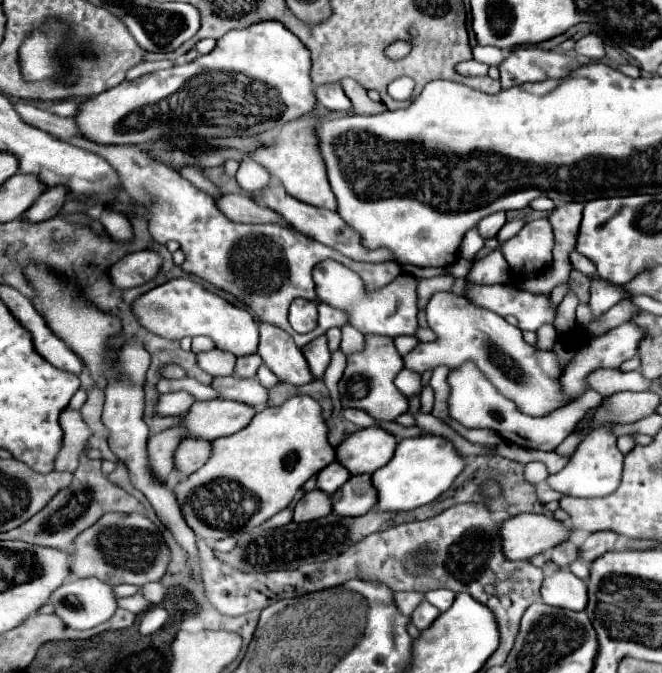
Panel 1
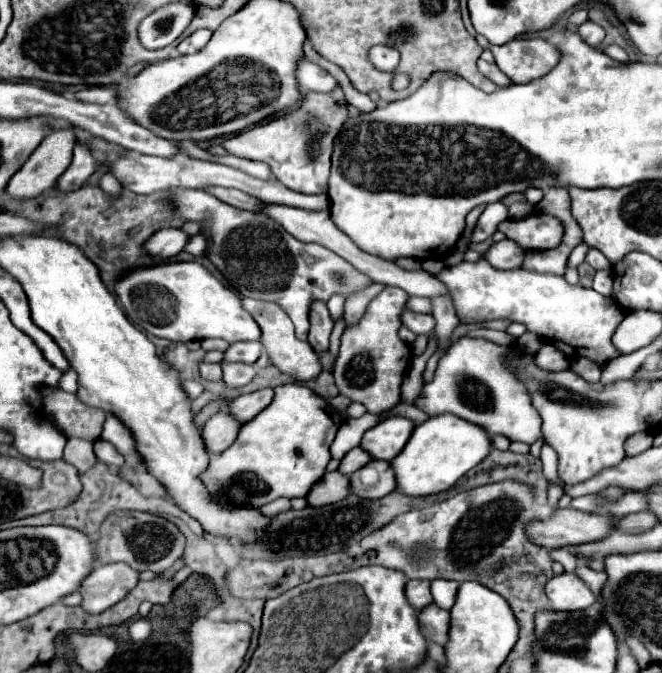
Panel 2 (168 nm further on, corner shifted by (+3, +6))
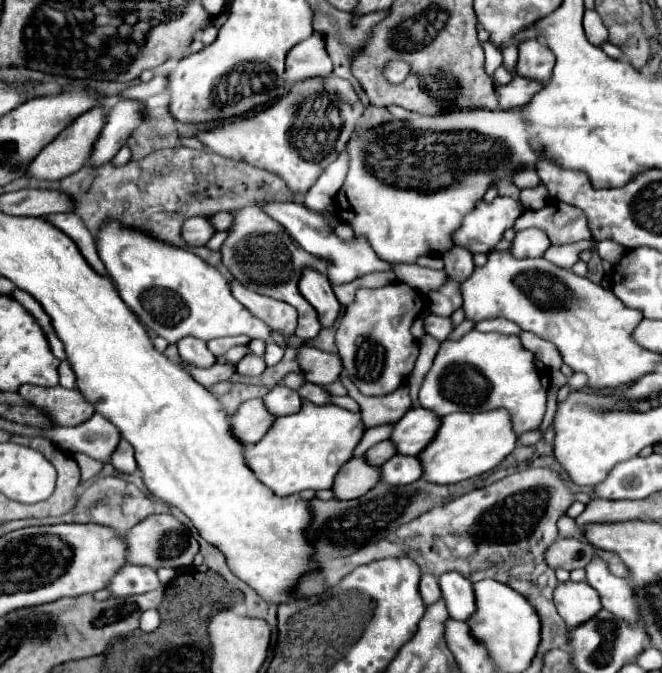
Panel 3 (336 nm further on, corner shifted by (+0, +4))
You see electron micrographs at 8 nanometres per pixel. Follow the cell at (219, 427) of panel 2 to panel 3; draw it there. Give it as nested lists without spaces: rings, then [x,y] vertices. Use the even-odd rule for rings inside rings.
[[[251,399],[243,403],[235,415],[231,415],[231,427],[245,445],[251,445],[261,441],[275,419],[277,417],[273,417],[273,413],[265,409],[263,399]]]

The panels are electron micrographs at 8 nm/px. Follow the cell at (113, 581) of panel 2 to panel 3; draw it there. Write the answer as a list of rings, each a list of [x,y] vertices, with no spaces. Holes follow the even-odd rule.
[[[125,565],[107,587],[113,597],[127,597],[137,593],[147,593],[153,589],[161,589],[163,583],[157,577],[155,569],[149,569],[145,565]]]

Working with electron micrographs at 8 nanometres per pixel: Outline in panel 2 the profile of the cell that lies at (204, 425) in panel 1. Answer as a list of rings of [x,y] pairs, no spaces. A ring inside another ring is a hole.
[[[270,387],[248,393],[248,395],[240,395],[236,399],[232,399],[232,403],[228,405],[228,415],[238,419],[240,423],[246,423],[250,419],[254,419],[270,401],[272,401],[274,391]]]

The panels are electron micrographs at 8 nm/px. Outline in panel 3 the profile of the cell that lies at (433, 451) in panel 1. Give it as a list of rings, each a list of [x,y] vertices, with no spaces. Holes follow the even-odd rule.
[[[493,409],[485,413],[451,413],[443,417],[435,439],[419,455],[419,461],[423,465],[423,477],[427,481],[447,485],[495,469],[515,447],[517,435],[513,431],[509,411]]]

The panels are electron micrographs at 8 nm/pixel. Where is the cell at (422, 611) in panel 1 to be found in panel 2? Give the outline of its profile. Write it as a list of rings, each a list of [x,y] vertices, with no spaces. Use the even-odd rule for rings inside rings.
[[[430,603],[430,607],[424,607],[418,613],[420,631],[428,641],[436,641],[444,645],[448,641],[448,619],[450,613],[440,609],[436,603]]]

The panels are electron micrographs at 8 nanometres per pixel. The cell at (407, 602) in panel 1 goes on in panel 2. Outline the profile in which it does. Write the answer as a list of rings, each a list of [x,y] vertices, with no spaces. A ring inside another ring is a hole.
[[[408,581],[406,583],[406,599],[410,601],[412,607],[416,607],[418,611],[426,605],[432,603],[432,595],[430,595],[430,581]]]

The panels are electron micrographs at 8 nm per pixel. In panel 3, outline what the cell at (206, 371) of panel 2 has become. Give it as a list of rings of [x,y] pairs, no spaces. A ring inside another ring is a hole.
[[[183,337],[181,341],[177,341],[177,349],[179,349],[179,355],[183,361],[193,363],[197,367],[209,367],[217,361],[215,355],[209,353],[207,343],[197,341],[195,337]]]

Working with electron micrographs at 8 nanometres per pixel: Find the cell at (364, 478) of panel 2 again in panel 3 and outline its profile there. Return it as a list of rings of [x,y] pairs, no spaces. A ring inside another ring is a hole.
[[[395,455],[381,467],[381,479],[389,485],[409,485],[421,477],[421,461],[411,455]]]

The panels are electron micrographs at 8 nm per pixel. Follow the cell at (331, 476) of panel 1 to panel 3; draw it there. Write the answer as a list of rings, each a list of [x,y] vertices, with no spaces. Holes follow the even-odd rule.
[[[381,441],[381,443],[377,443],[377,445],[373,445],[367,453],[365,453],[365,457],[367,457],[367,461],[371,463],[371,465],[383,465],[385,461],[389,461],[389,457],[393,457],[393,455],[397,455],[397,449],[395,449],[395,445],[393,445],[393,441]]]

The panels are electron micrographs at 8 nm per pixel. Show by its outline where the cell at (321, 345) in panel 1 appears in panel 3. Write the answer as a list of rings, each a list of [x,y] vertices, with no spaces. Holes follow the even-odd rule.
[[[305,267],[299,281],[299,291],[317,309],[321,325],[329,327],[341,309],[341,303],[333,293],[329,277],[311,267]]]

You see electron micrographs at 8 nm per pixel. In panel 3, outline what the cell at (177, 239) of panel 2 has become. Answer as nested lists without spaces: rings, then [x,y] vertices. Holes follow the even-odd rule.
[[[191,217],[183,225],[183,237],[189,245],[205,245],[215,235],[211,217]]]

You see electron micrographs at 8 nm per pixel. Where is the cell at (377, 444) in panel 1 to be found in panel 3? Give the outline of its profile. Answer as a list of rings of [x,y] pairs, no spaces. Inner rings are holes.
[[[415,407],[415,409],[409,409],[405,417],[395,423],[391,439],[397,445],[399,453],[417,455],[437,435],[439,423],[441,419],[433,411]]]

